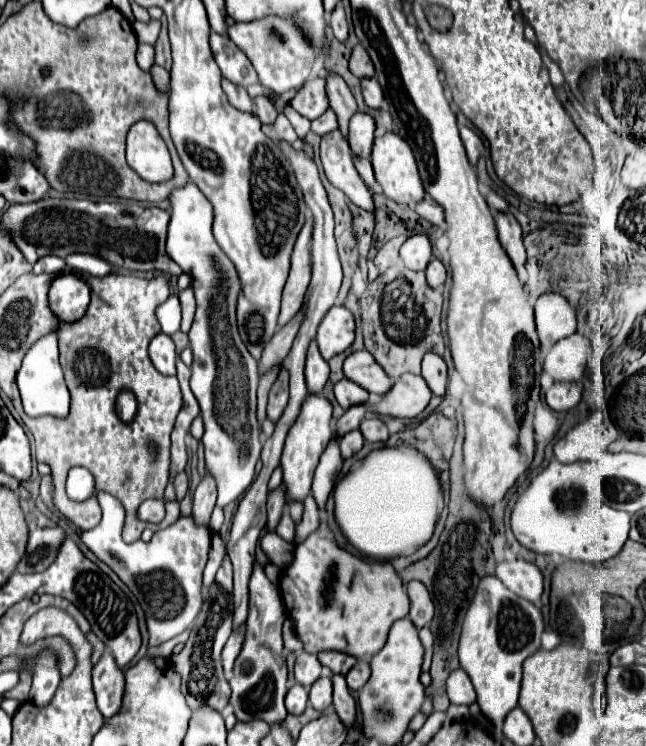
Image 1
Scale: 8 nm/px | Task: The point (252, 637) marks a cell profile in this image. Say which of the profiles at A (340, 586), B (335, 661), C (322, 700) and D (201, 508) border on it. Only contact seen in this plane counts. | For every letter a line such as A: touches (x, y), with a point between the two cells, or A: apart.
A: touches (283, 601)
B: apart
C: apart
D: apart

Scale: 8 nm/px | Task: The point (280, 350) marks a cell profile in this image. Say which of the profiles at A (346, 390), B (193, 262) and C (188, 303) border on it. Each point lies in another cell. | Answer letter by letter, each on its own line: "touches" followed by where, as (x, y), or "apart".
A: apart
B: touches (258, 368)
C: apart

